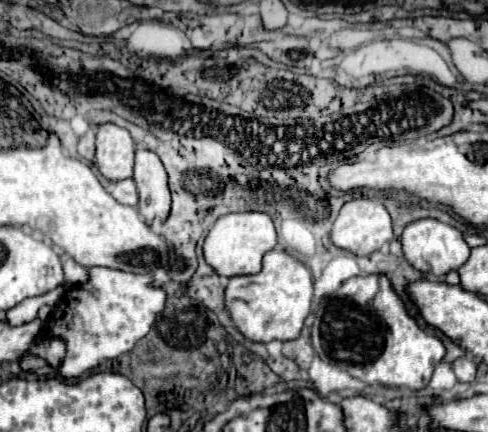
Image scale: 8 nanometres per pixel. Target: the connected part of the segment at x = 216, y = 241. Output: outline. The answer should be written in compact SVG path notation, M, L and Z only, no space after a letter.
M243 212L243 214L225 214L209 230L203 246L205 262L219 276L239 276L239 274L257 274L261 270L263 256L277 246L277 234L273 220L263 212Z

